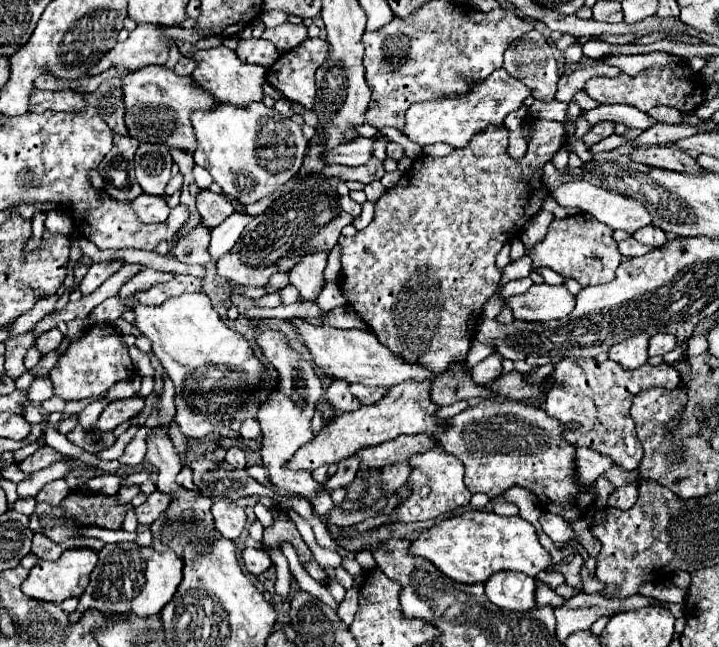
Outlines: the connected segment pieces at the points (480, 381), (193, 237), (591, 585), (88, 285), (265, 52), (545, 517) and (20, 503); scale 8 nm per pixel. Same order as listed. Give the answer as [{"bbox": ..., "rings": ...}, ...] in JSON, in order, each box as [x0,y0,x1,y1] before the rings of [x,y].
[{"bbox":[472,355,502,385],"rings":[[[490,355],[484,361],[480,361],[476,367],[472,367],[472,381],[476,385],[484,385],[492,379],[496,379],[502,373],[502,359],[498,355]]]},{"bbox":[174,225,210,265],"rings":[[[200,225],[198,229],[188,233],[186,237],[182,237],[174,245],[174,255],[176,255],[178,261],[188,263],[188,265],[192,265],[192,263],[206,265],[206,263],[210,263],[208,241],[210,241],[210,229]]]},{"bbox":[580,567,604,593],"rings":[[[582,567],[582,571],[580,571],[580,579],[582,579],[584,593],[596,593],[596,591],[600,591],[600,587],[604,587],[590,571],[586,571],[586,567]]]},{"bbox":[80,259,124,295],"rings":[[[112,259],[112,261],[102,261],[102,263],[94,263],[86,277],[80,283],[80,291],[82,295],[90,295],[92,291],[96,291],[108,277],[112,277],[116,271],[120,271],[120,267],[124,267],[122,259]]]},{"bbox":[236,39,276,67],"rings":[[[240,39],[238,47],[236,47],[236,55],[244,61],[244,63],[258,63],[258,65],[266,65],[270,67],[274,63],[276,55],[276,47],[272,43],[268,43],[266,39]]]},{"bbox":[540,511,576,545],"rings":[[[542,511],[540,513],[540,525],[542,525],[542,531],[556,543],[556,545],[562,545],[570,539],[576,539],[574,533],[572,533],[572,527],[560,517],[560,515],[554,515],[550,511]]]},{"bbox":[14,497,36,515],"rings":[[[24,497],[24,499],[18,499],[16,505],[14,505],[14,511],[18,513],[24,513],[24,515],[32,515],[32,511],[36,509],[36,499],[34,497]]]}]

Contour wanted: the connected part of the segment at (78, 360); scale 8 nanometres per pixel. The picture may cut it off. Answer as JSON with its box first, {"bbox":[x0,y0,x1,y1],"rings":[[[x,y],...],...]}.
{"bbox":[50,325,136,401],"rings":[[[92,325],[80,339],[72,341],[68,351],[50,371],[50,379],[54,385],[54,395],[62,397],[64,401],[74,401],[74,399],[100,397],[114,383],[130,379],[134,377],[134,373],[136,369],[128,355],[126,343],[122,341],[122,335],[112,325]]]}

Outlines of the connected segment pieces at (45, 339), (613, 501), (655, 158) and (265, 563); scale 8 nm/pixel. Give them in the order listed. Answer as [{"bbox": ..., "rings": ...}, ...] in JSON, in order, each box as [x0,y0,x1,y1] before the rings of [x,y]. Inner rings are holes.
[{"bbox":[36,329,64,355],"rings":[[[58,329],[44,331],[44,333],[42,333],[42,335],[36,339],[36,347],[38,347],[38,351],[40,351],[42,355],[46,355],[46,353],[54,351],[54,349],[60,345],[62,337],[64,337],[64,335],[62,335]]]},{"bbox":[608,481,638,509],"rings":[[[632,481],[628,485],[616,487],[608,497],[608,505],[618,509],[630,509],[636,503],[636,499],[638,499],[638,483]]]},{"bbox":[630,147,700,171],"rings":[[[634,147],[630,153],[630,159],[642,165],[652,165],[660,169],[674,169],[674,171],[700,171],[700,165],[696,159],[692,159],[688,153],[684,153],[678,147]]]},{"bbox":[242,547,272,575],"rings":[[[246,547],[244,549],[242,561],[244,561],[248,573],[252,573],[252,575],[260,575],[266,569],[270,569],[270,565],[272,565],[270,555],[264,549],[254,549],[254,547]]]}]

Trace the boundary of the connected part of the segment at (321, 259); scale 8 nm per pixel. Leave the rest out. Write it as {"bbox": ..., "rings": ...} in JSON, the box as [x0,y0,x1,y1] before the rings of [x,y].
{"bbox":[290,253,328,301],"rings":[[[310,253],[296,263],[296,267],[290,271],[290,283],[300,291],[304,301],[316,301],[322,285],[324,285],[324,267],[326,267],[328,253]]]}

